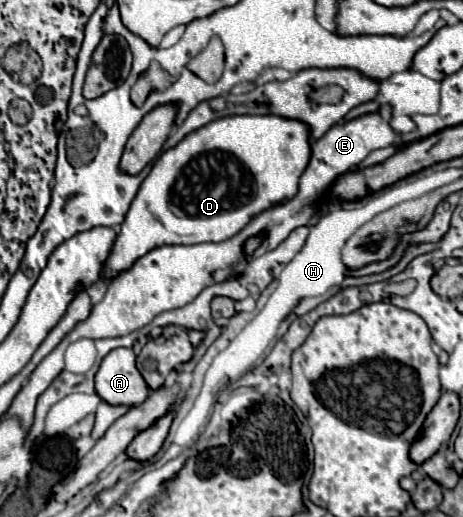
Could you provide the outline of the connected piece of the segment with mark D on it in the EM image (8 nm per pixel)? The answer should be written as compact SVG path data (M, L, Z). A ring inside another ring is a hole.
M229 115L189 133L155 161L151 173L141 183L141 189L117 231L117 239L103 265L101 277L115 279L155 247L225 241L237 235L253 217L297 195L299 177L309 163L309 155L307 125L277 115Z

